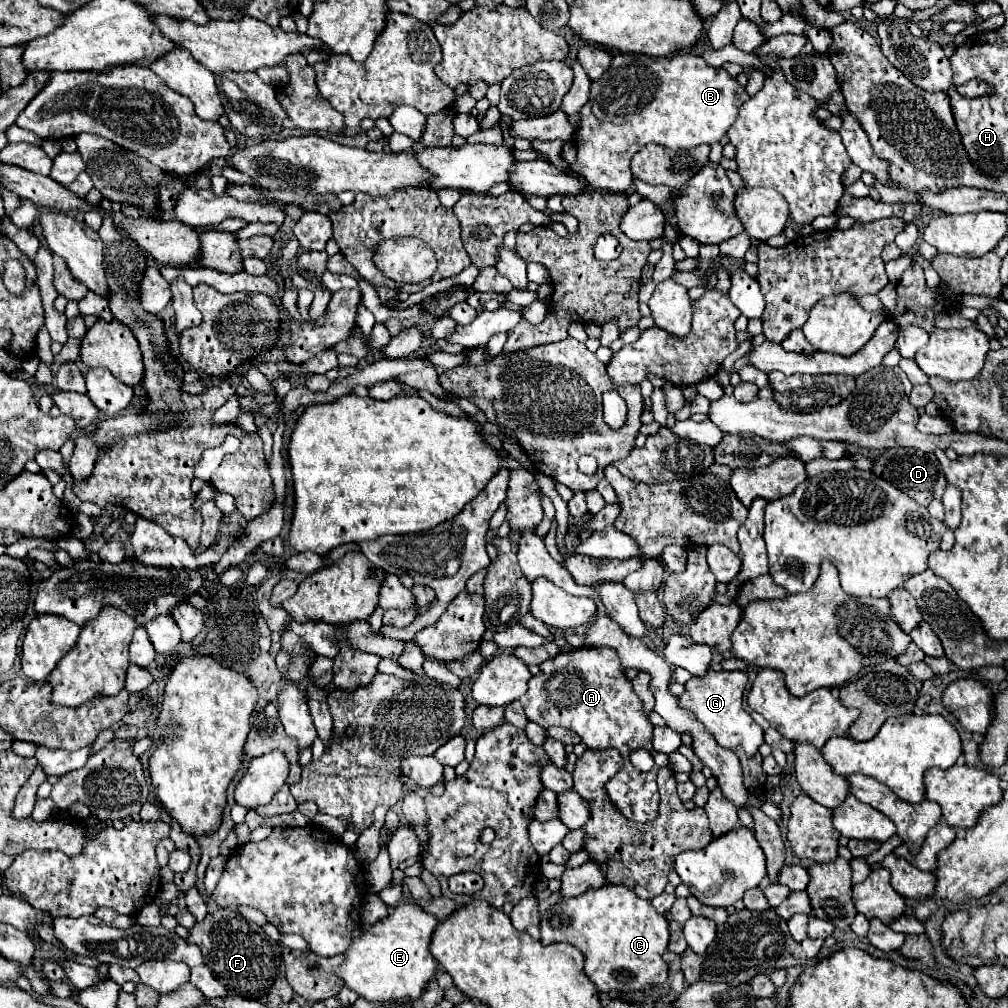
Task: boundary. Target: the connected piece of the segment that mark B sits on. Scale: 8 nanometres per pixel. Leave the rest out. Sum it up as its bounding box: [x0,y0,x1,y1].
[570,54,748,192]

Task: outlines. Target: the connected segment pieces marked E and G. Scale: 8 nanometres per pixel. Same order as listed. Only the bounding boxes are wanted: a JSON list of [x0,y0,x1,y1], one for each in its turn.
[[334,904,438,1000],[678,670,764,756]]

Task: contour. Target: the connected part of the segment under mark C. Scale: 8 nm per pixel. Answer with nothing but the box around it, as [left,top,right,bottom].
[540,884,668,994]

